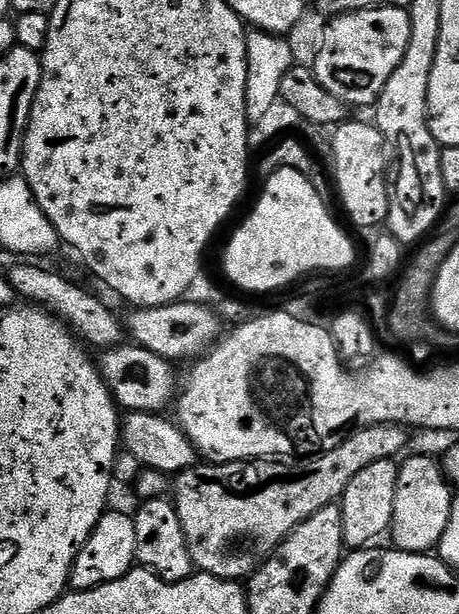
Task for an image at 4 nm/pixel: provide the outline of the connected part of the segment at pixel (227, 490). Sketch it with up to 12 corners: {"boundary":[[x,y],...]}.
{"boundary":[[392,423],[297,461],[177,472],[195,568],[245,580],[372,461]]}

